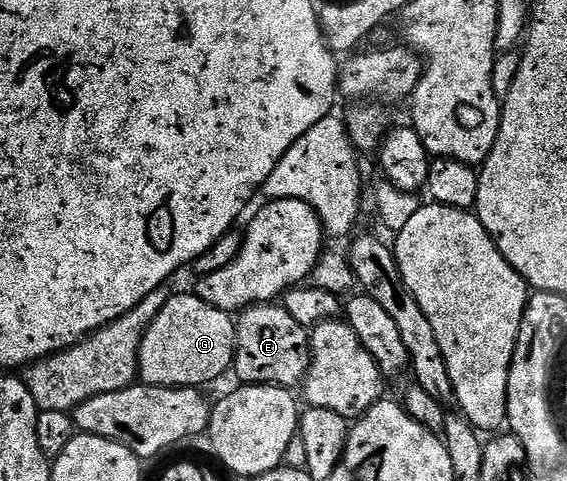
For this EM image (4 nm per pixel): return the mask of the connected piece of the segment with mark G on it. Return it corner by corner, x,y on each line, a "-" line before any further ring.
195,293
170,294
167,305
153,324
145,331
139,355
139,379
150,387
195,387
204,388
204,383
213,383
220,375
230,374
233,358
237,356
237,324
230,312
203,301

